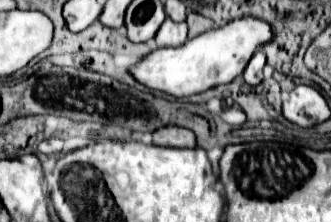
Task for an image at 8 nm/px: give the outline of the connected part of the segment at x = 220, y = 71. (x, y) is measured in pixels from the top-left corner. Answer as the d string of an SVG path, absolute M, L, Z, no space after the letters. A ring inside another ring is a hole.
M244 16L240 20L228 22L226 26L212 28L192 40L186 40L178 48L158 48L146 54L136 64L132 64L128 72L148 88L168 92L176 98L184 98L232 82L236 76L244 72L252 54L270 38L272 30L266 22L252 16Z

